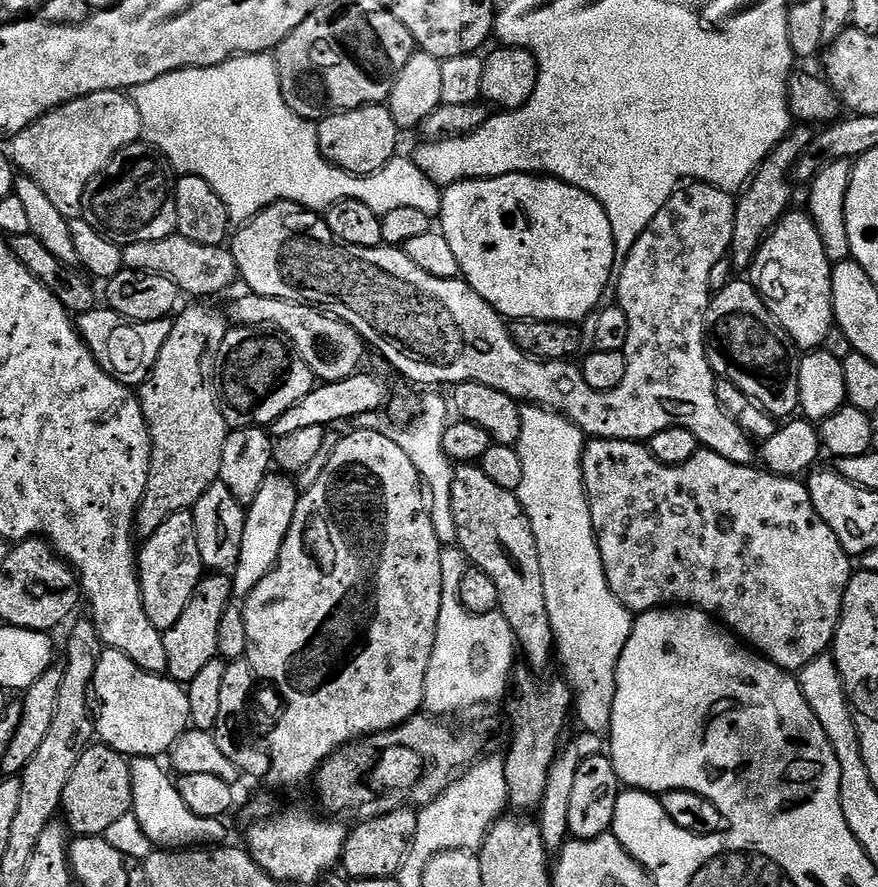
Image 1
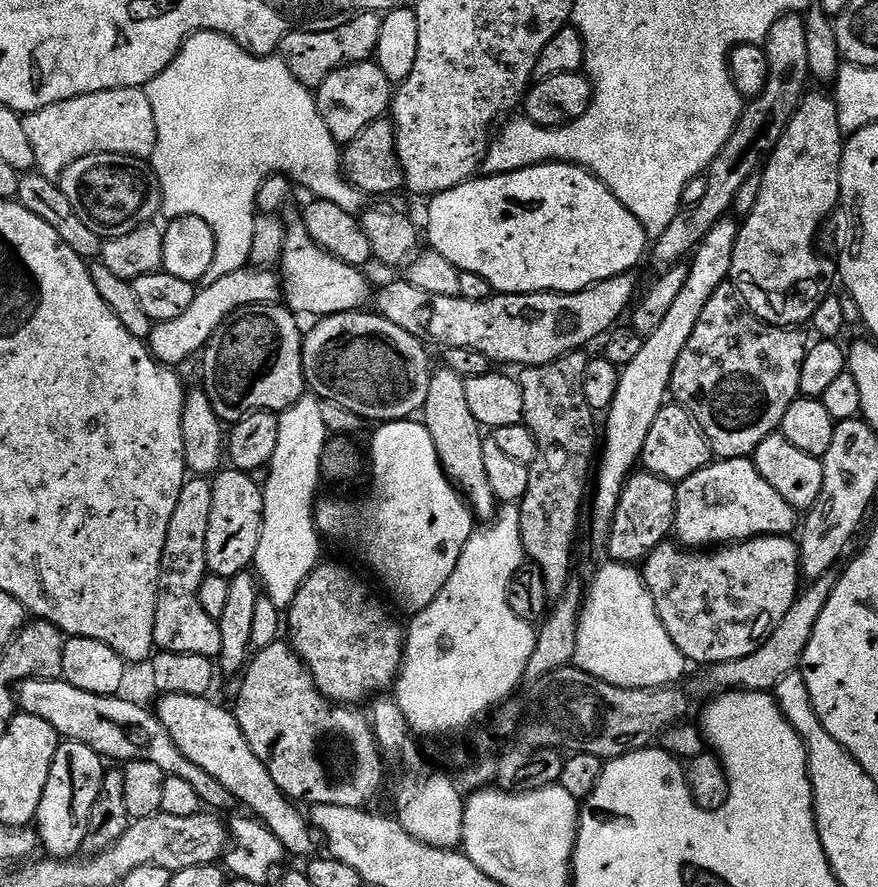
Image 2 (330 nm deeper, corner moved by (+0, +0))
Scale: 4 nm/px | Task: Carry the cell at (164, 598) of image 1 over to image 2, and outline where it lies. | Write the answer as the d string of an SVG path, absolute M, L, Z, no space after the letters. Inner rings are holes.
M202 476L185 479L182 490L178 494L178 506L174 506L174 515L170 518L170 530L166 530L166 546L162 550L162 566L158 578L158 594L154 610L154 642L161 652L174 654L202 654L219 657L222 650L222 630L218 621L210 618L206 610L202 610L200 587L205 576L209 575L206 562L206 530L210 530L210 509L214 503L212 480Z

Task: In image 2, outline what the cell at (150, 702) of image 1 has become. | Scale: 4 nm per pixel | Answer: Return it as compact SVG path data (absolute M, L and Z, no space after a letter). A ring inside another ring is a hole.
M170 694L161 695L159 699L160 705L155 705L154 711L162 726L166 726L174 746L178 746L178 750L182 750L182 754L186 754L194 766L202 766L206 774L218 778L218 782L222 782L222 786L234 794L237 805L244 807L245 804L249 808L247 811L282 842L285 853L311 857L317 837L309 817L305 813L303 816L296 809L299 807L281 792L274 778L270 778L270 770L266 770L258 754L250 750L250 742L246 742L246 734L242 734L235 715L229 709L227 712L222 705L215 704L212 698Z

